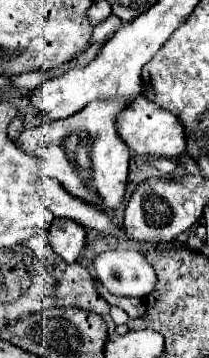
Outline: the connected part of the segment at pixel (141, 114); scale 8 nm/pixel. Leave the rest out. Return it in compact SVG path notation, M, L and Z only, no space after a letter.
M140 95L130 107L126 107L118 115L118 133L124 139L124 143L130 147L130 151L138 155L158 155L158 157L180 157L186 151L186 137L184 137L184 125L174 113L158 107L156 103L148 101L144 95Z

